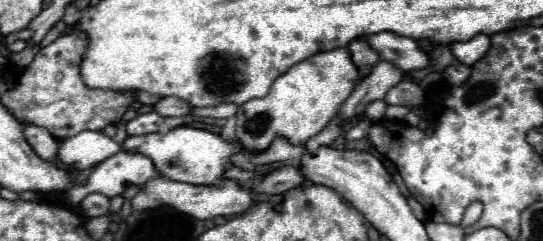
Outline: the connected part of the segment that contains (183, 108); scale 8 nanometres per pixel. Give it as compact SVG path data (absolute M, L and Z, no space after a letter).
M165 97L155 105L155 111L163 117L177 117L177 115L189 115L193 111L193 105L179 97Z

